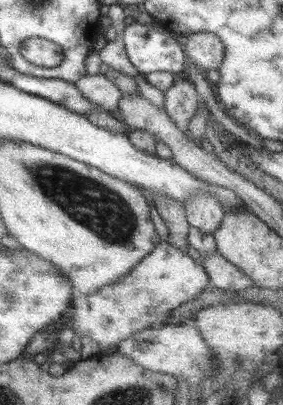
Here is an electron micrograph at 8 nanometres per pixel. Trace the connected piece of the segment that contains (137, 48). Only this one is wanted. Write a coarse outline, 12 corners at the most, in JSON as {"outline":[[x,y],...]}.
{"outline":[[136,22],[124,35],[141,73],[186,72],[172,31]]}

